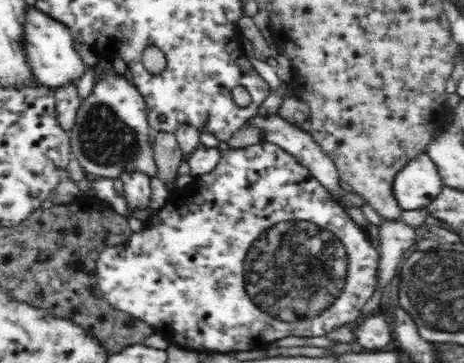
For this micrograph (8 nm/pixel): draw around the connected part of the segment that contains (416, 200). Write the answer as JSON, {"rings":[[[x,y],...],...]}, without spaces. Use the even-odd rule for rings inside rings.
{"rings":[[[424,152],[398,171],[393,194],[403,210],[412,211],[429,206],[444,187],[436,164]]]}

